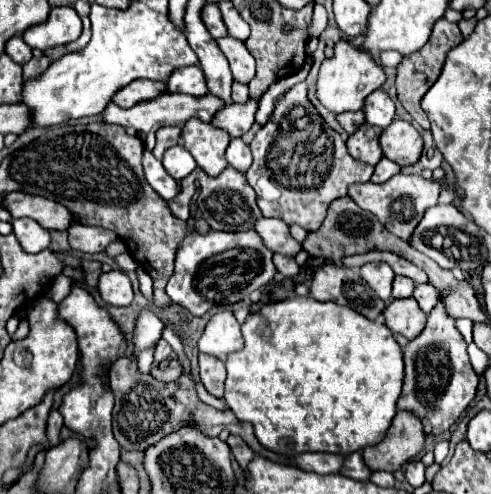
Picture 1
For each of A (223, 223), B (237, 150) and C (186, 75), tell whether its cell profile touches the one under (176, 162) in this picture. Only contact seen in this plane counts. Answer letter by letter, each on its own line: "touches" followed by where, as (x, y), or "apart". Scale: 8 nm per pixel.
A: touches (189, 174)
B: apart
C: apart

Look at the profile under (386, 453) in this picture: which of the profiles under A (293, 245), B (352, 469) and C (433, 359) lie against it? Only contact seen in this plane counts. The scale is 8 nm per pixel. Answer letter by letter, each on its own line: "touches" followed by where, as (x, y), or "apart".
A: apart
B: touches (365, 462)
C: touches (416, 418)

